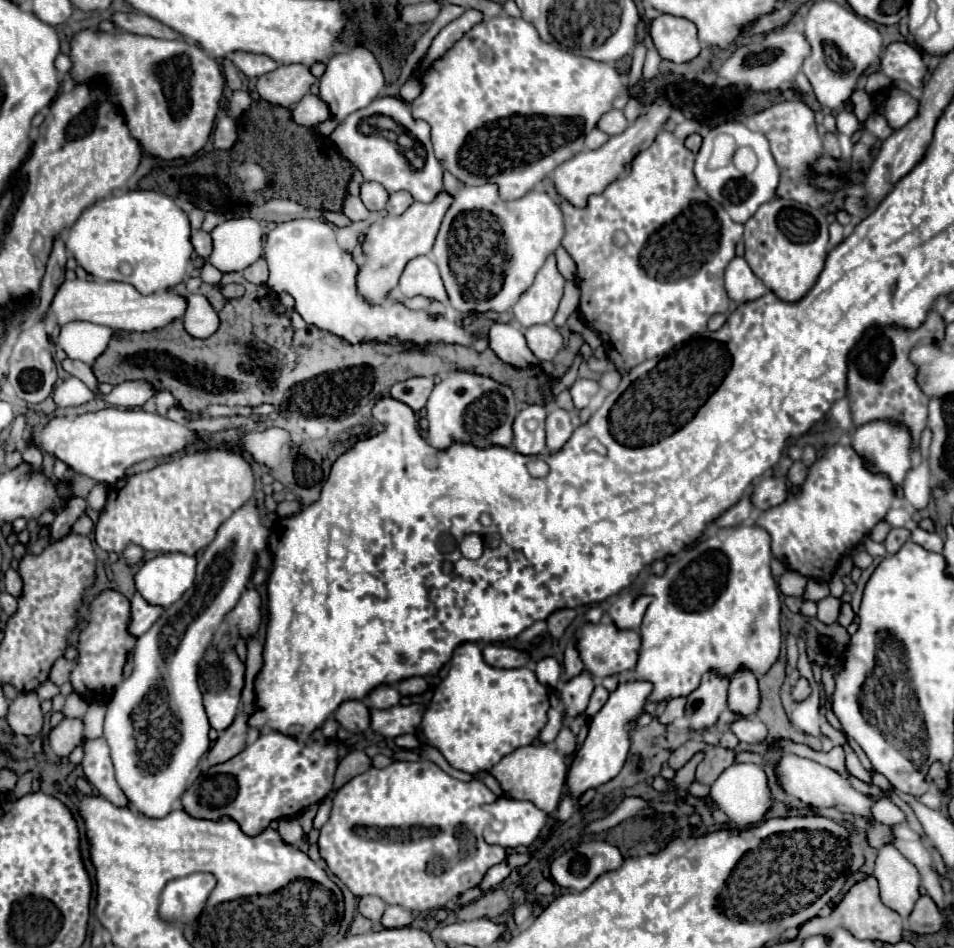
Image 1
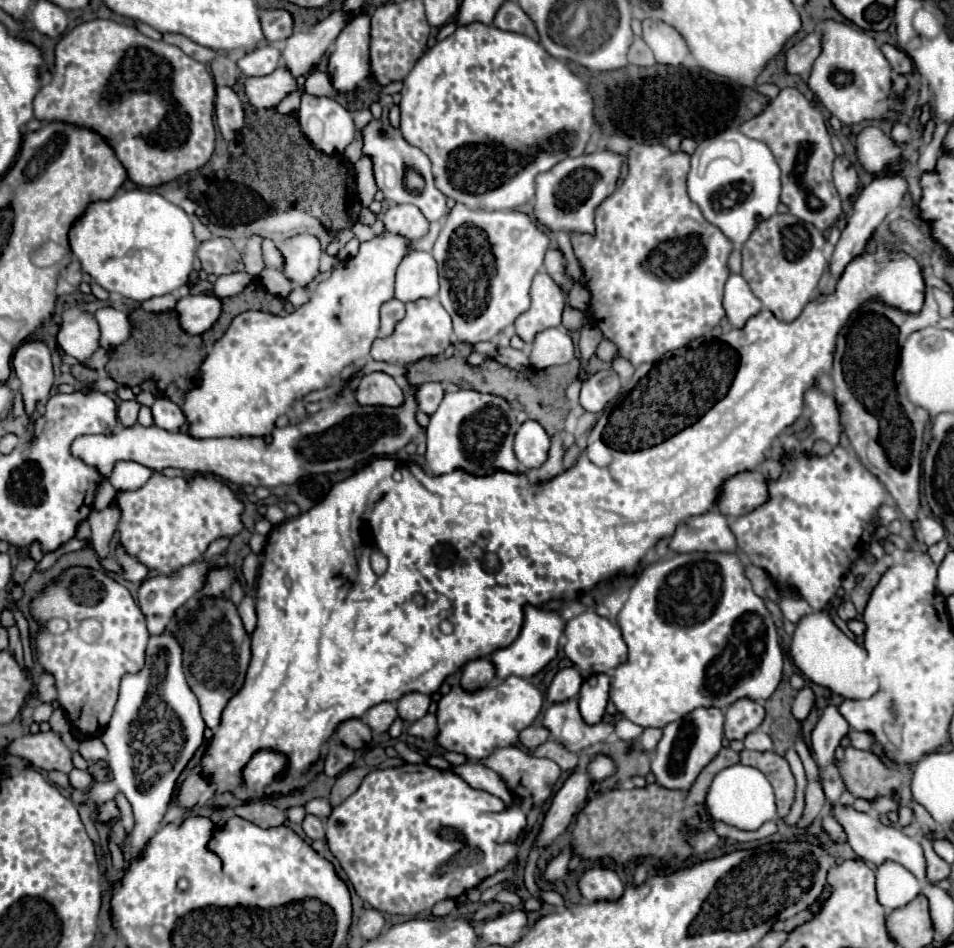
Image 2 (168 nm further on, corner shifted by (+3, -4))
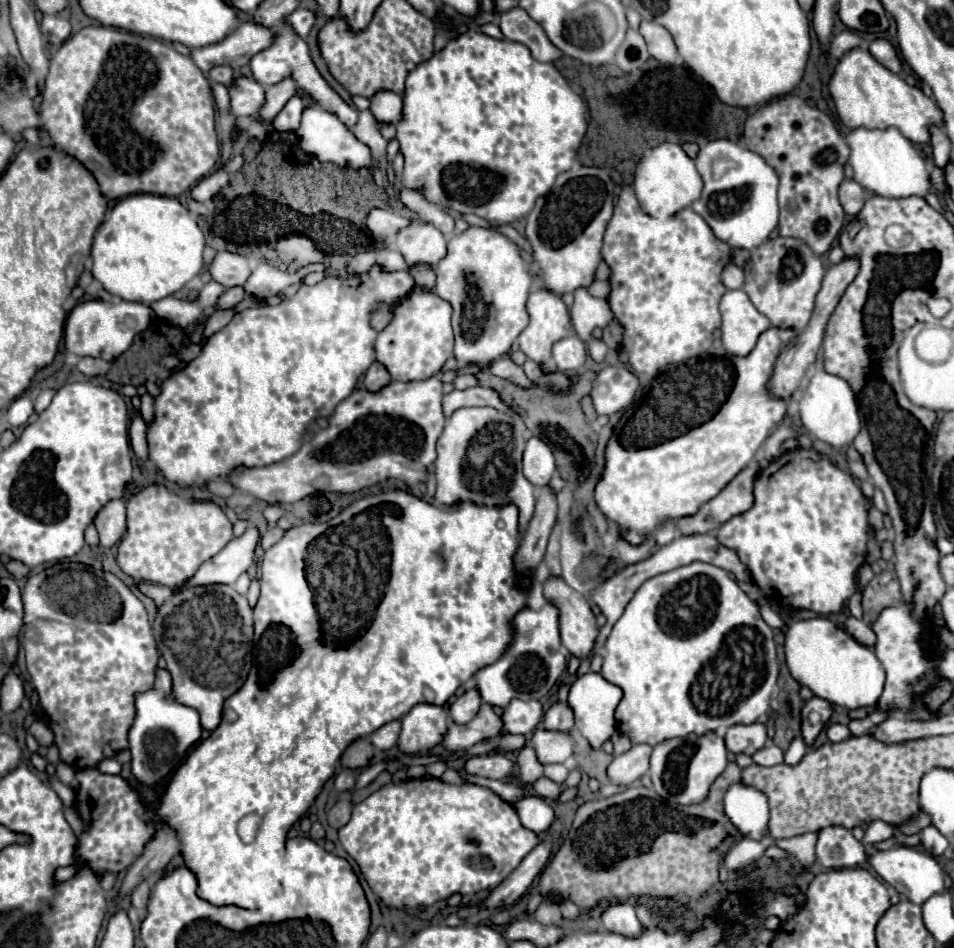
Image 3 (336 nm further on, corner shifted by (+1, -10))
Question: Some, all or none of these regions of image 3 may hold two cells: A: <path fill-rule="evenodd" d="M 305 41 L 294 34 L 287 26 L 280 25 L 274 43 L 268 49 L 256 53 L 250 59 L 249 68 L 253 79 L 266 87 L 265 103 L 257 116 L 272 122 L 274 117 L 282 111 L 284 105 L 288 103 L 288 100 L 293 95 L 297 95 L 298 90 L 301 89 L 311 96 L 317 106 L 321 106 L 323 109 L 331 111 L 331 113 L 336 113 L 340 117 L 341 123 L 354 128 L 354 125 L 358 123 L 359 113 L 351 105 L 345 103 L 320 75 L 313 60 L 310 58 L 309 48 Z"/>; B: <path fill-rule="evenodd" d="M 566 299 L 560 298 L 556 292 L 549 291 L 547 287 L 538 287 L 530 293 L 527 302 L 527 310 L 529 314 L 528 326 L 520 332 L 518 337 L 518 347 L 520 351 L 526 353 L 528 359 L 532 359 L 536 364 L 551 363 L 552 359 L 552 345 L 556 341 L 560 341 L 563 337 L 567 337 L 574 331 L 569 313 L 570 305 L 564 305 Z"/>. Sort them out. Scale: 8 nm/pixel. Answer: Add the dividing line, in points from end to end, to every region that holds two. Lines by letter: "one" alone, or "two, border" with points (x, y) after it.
A: two, border (266, 87), (284, 76), (290, 75), (295, 80), (299, 89)
B: one

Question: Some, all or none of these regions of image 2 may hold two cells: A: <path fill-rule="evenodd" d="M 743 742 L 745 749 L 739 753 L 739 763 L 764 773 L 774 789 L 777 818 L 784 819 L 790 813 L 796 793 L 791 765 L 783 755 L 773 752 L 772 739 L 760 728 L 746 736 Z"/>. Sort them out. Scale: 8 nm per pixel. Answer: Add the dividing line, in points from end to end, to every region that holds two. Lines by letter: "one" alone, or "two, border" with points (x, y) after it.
A: two, border (745, 748), (761, 752), (772, 751)

